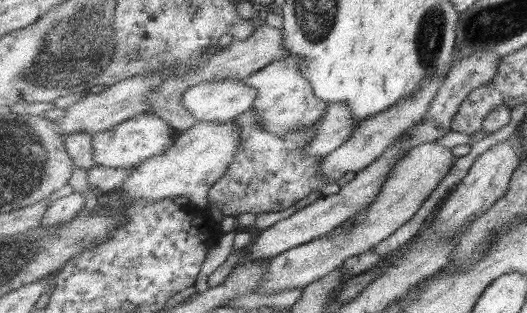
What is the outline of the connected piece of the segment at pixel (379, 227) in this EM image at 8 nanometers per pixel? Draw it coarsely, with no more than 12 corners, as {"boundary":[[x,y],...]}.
{"boundary":[[438,140],[395,167],[362,220],[270,261],[260,293],[307,288],[420,213],[457,159]]}

